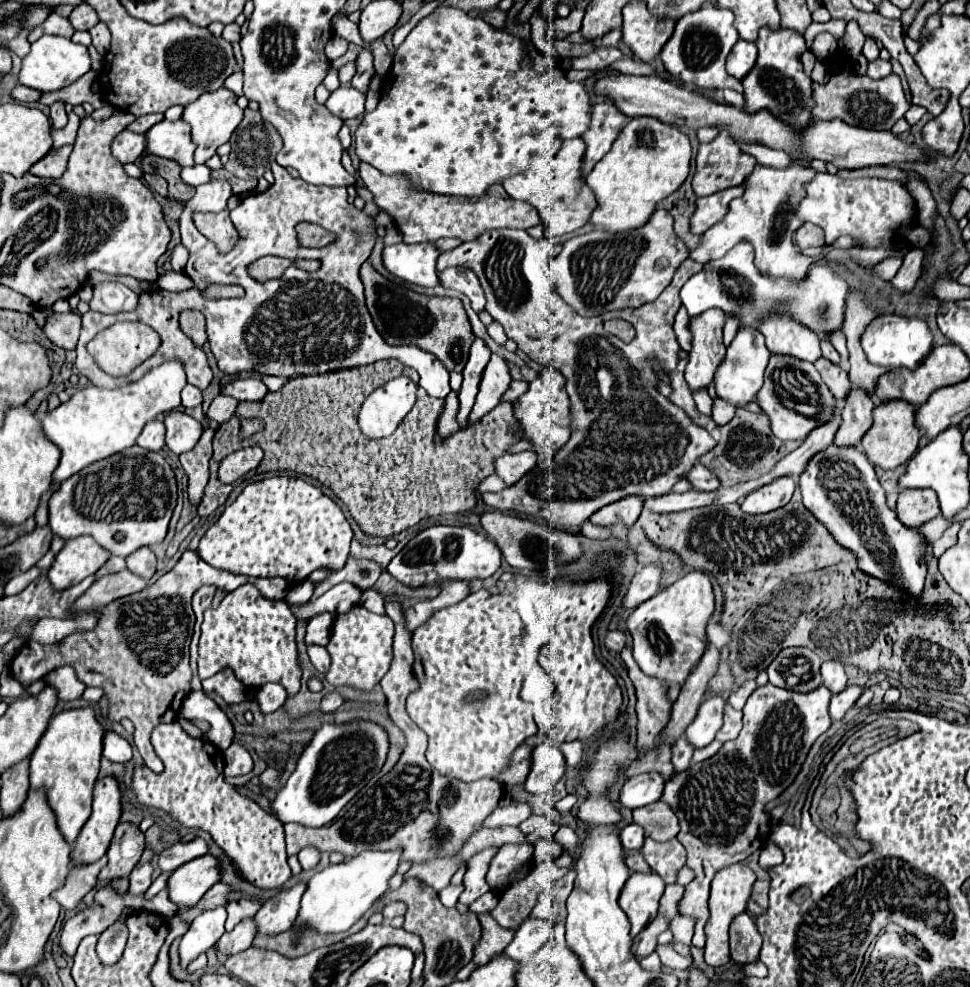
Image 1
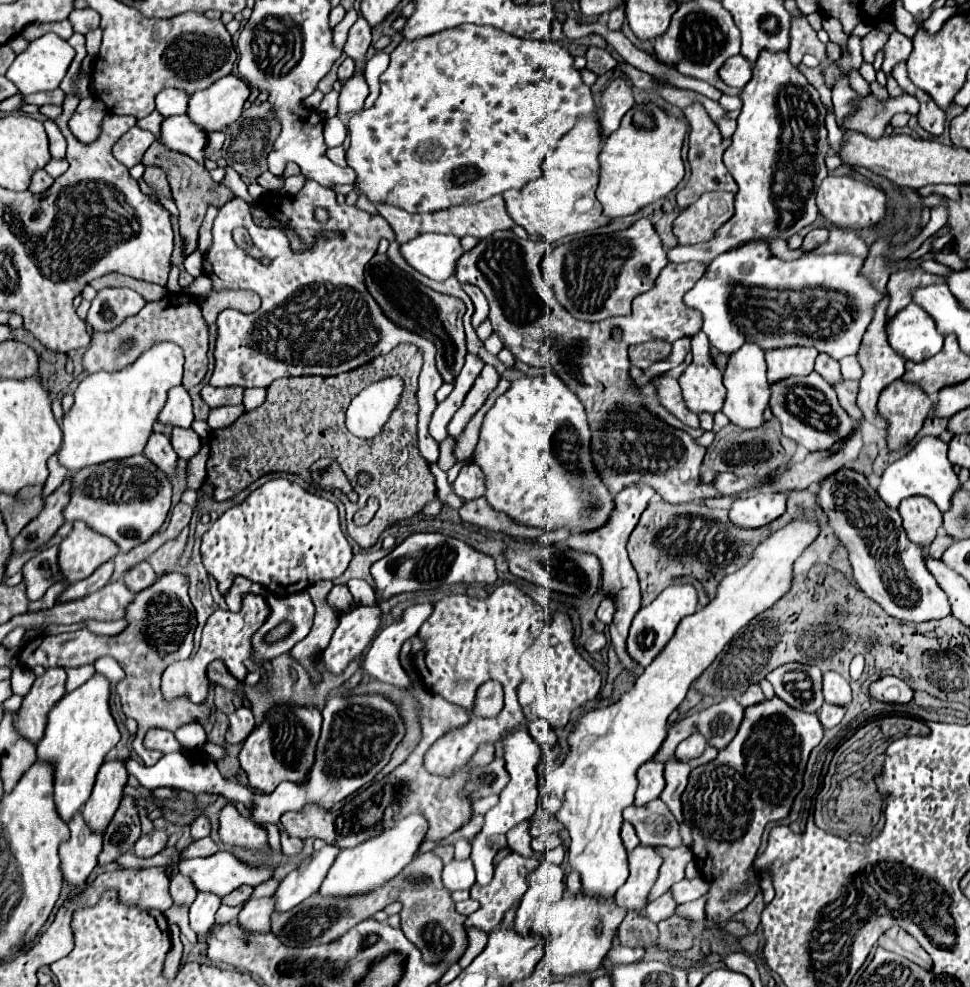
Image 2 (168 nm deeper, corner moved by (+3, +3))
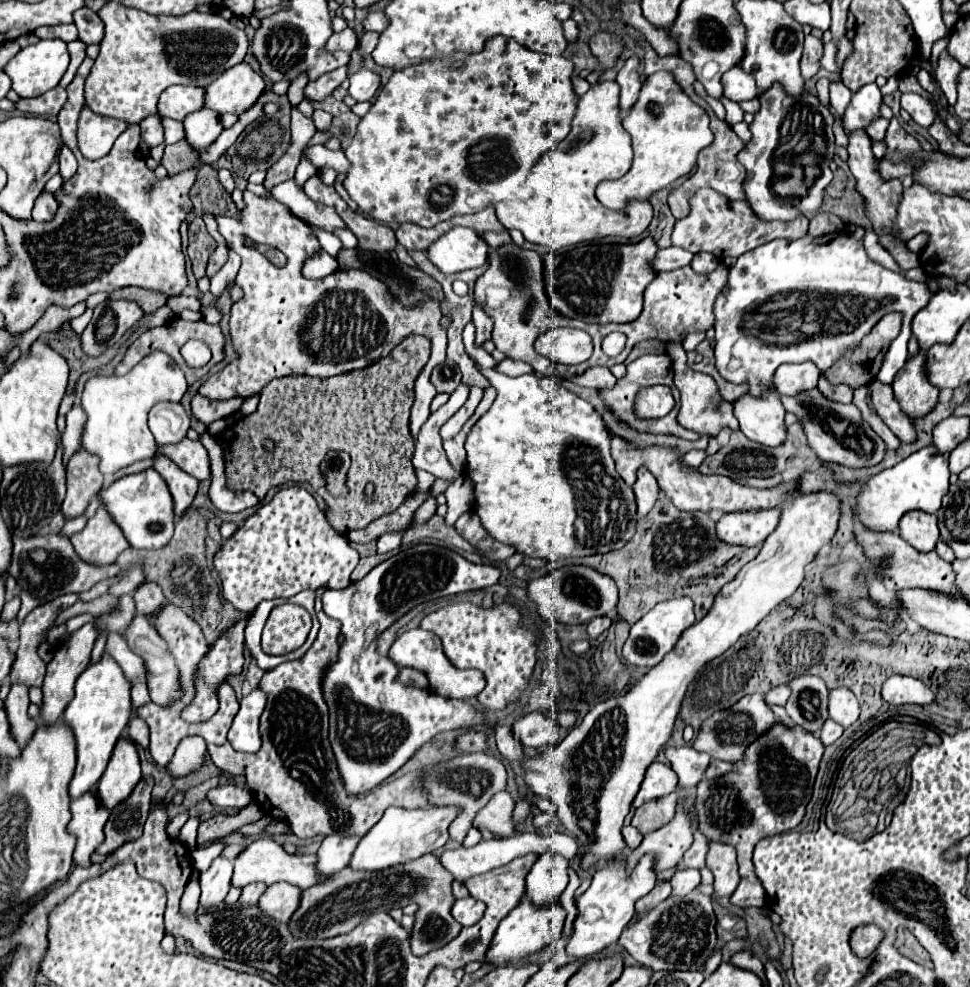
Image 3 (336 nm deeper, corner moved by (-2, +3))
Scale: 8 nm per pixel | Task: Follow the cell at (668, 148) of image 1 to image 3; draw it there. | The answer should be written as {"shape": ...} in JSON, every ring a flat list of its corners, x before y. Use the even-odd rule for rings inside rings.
{"shape":[[656,72,644,80,640,96,622,120,622,126,632,138,632,168,622,178,602,182,596,188,600,204,612,210,624,208,632,198,650,198,680,176,686,176,696,166,700,150,708,148,714,140,714,134,708,128,708,114,682,92,670,72]]}

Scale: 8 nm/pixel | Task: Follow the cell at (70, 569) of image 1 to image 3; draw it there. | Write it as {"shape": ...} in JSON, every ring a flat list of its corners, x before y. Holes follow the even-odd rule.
{"shape":[[100,506,98,512,88,520,82,532,76,532,72,538,76,554,90,564,112,564,122,550,130,544,118,524,110,520,106,506]]}

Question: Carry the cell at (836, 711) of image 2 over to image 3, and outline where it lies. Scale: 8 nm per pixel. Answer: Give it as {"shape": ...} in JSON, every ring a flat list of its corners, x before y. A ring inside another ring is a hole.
{"shape":[[828,718,826,724,824,724,824,728,820,730,820,740,822,740,824,746,830,746,830,744,834,744,842,736,842,732,844,732,844,728]]}

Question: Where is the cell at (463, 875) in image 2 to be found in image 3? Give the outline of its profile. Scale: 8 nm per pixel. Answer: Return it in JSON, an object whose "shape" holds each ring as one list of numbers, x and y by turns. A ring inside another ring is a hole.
{"shape":[[556,832,556,834,552,834,552,836,518,834,518,836,504,838,504,840,482,840,480,844,476,844,476,846,472,846,472,848,460,846,460,848,454,848,454,850,444,850,438,860,440,860,440,864,442,864,448,872,454,874,454,878,456,878,458,882,464,882,464,880,468,880,470,876,484,874,484,872,490,872,490,870,494,870,494,868,500,868,500,866,508,864,510,860,514,860,514,858,518,858,518,856,524,856,524,854,530,854,530,852,534,852,534,854,540,856,540,854,544,854,544,852,548,852,548,850,554,850,554,852,562,854,562,856,568,858,568,860,572,860,572,858,576,858,576,856,580,854,580,852,578,852,578,842,576,842,572,836,568,836,568,834,564,834,564,832]]}

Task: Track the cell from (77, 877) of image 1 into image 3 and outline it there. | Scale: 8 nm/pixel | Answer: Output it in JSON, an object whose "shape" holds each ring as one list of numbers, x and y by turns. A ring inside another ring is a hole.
{"shape":[[96,786,80,796,78,800,70,802,72,820,68,830,76,836,76,850,74,850,74,864,90,866,90,854,94,848,104,840,104,824,108,820,108,812,104,804,100,804]]}

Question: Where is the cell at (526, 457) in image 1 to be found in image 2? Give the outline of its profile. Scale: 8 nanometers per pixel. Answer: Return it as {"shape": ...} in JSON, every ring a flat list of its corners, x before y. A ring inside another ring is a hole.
{"shape":[[467,462,467,464,463,464,457,480,453,482,453,490,465,502,482,497,486,492,485,474,481,474,481,470,477,468,475,462]]}

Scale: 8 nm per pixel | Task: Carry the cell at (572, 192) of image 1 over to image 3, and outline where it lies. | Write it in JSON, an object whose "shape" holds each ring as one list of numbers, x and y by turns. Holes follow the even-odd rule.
{"shape":[[598,82,584,96,580,96,580,100,576,104,576,114,572,118,572,130,556,148,546,152,534,164,534,168,530,172,530,188,534,190,532,196,528,200,504,200,494,206,498,220,508,230,518,228,528,242,548,246,550,250,560,250,570,244,588,242,588,240,596,240,596,238,604,238,604,236,636,238,648,228,648,224,652,222,652,206,648,200,646,200,646,204,642,200,631,200,624,210,610,210,610,208,602,206,594,196,594,190,600,182,616,180,622,174,626,174,630,168,630,160,632,160,630,136,620,124,618,96,620,96,618,82]]}

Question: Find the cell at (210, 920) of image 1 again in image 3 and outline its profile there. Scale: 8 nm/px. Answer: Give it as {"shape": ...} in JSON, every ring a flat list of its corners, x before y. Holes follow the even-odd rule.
{"shape":[[218,856,210,864,210,868,200,874,200,886,202,886,200,908,204,910,220,908,230,890,230,880,232,880,232,862,226,860,224,856]]}

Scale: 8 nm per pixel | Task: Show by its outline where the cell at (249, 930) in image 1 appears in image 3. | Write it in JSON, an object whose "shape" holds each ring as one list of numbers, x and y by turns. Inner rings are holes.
{"shape":[[278,882,268,886,268,890,260,898,260,908,268,916,274,916,278,922,288,922,290,916,298,908,302,890,298,886,292,886,288,882]]}

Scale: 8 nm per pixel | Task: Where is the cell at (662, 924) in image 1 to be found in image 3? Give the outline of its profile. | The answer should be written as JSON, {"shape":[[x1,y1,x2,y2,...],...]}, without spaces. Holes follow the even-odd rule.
{"shape":[[678,870,672,880,672,894,676,896,686,896,688,892,692,892,698,884,700,884,700,872,698,870]]}

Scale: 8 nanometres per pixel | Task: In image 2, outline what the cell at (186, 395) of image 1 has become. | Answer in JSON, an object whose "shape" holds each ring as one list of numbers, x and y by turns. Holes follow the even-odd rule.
{"shape":[[183,386,169,390,169,400,165,408,159,412,159,422,189,428,193,422,193,410,191,410,191,396]]}

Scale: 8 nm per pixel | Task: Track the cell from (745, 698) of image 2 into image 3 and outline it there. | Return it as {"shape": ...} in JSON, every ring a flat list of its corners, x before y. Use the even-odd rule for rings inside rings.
{"shape":[[778,686,778,688,772,688,768,694,764,694,768,706,776,706,776,704,784,706,788,696,790,696,790,688,788,686]]}

